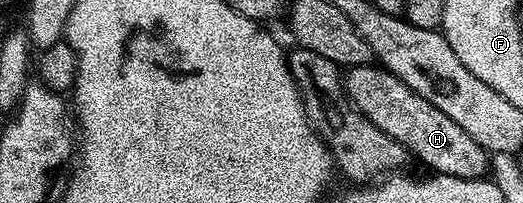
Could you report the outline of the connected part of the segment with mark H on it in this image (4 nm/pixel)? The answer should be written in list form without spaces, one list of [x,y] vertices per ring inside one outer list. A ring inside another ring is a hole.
[[[364,65],[361,67],[352,67],[346,72],[345,86],[347,96],[351,98],[351,103],[359,110],[362,115],[381,133],[393,137],[412,156],[415,155],[436,175],[448,175],[449,177],[461,177],[462,179],[481,179],[489,171],[489,152],[457,121],[445,117],[437,105],[425,101],[405,81],[398,79],[396,75],[391,75],[384,67],[378,65]]]

